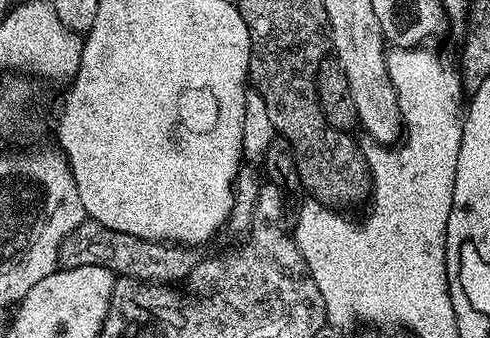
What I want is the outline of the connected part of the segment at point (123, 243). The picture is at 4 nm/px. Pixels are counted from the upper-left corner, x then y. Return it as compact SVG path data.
M83 221L64 237L59 247L58 262L63 268L100 265L107 267L118 277L133 277L143 283L155 285L174 285L177 279L185 280L194 269L194 254L195 252L185 245L132 237L128 233L113 231L93 221Z

